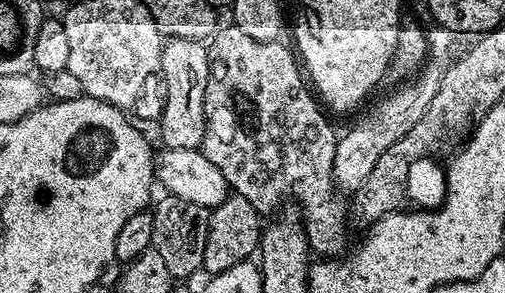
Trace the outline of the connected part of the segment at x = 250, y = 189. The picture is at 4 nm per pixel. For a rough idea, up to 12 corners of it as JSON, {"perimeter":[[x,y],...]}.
{"perimeter":[[282,41],[208,43],[200,149],[231,192],[285,199],[347,250],[339,136]]}

